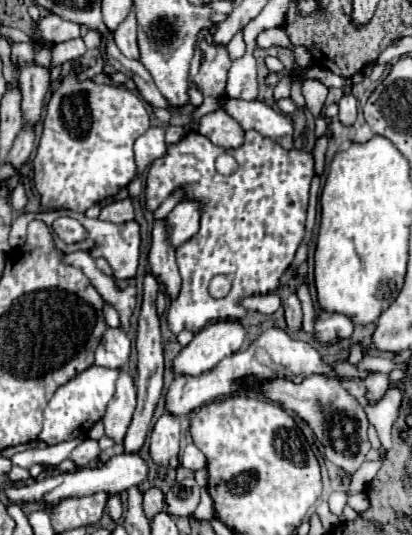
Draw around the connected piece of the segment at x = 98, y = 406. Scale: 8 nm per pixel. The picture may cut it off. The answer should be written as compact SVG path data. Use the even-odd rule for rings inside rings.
M90 366L82 374L78 374L76 378L72 378L64 386L60 386L44 410L44 428L38 436L38 440L46 442L46 444L58 444L64 440L84 438L88 434L90 426L104 416L106 404L114 396L114 384L116 384L118 374L120 374L120 370Z

